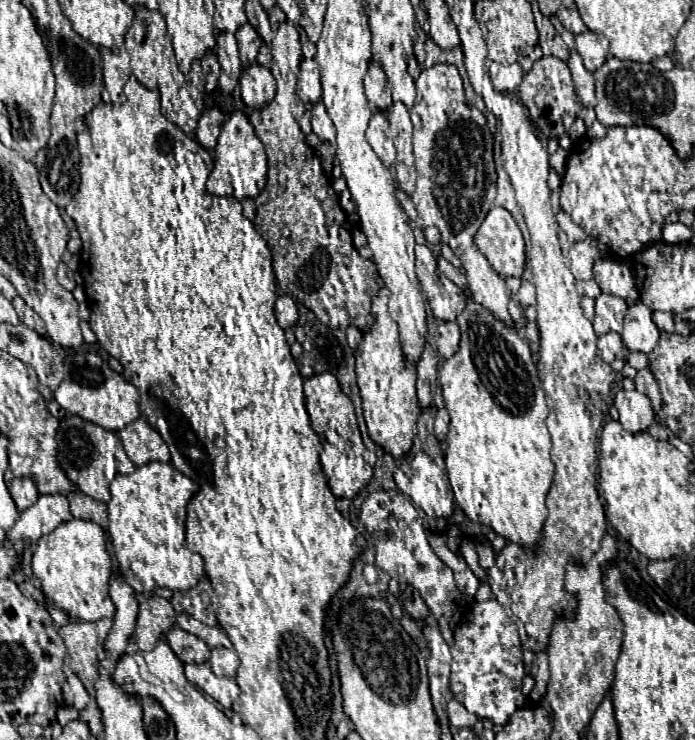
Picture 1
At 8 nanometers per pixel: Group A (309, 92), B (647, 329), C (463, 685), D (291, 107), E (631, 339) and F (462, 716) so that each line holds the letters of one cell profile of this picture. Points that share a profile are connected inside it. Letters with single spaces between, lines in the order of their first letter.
A
B E
C
D
F

